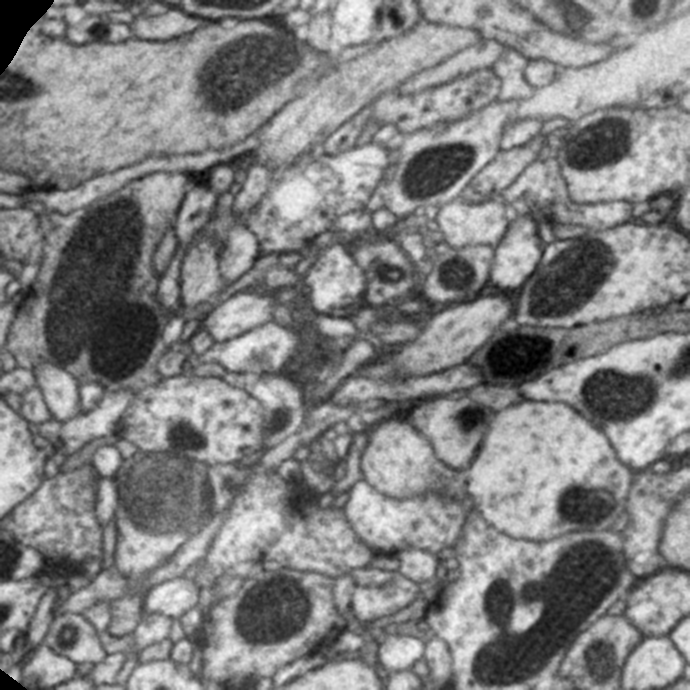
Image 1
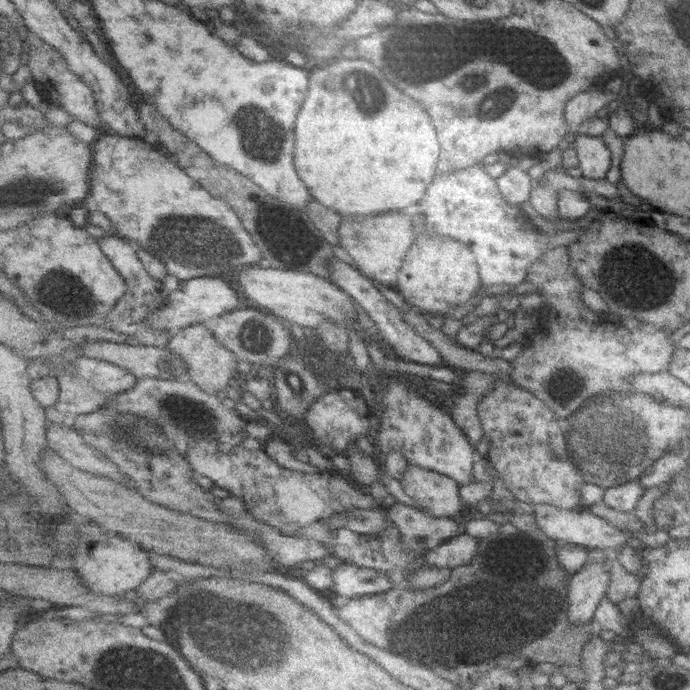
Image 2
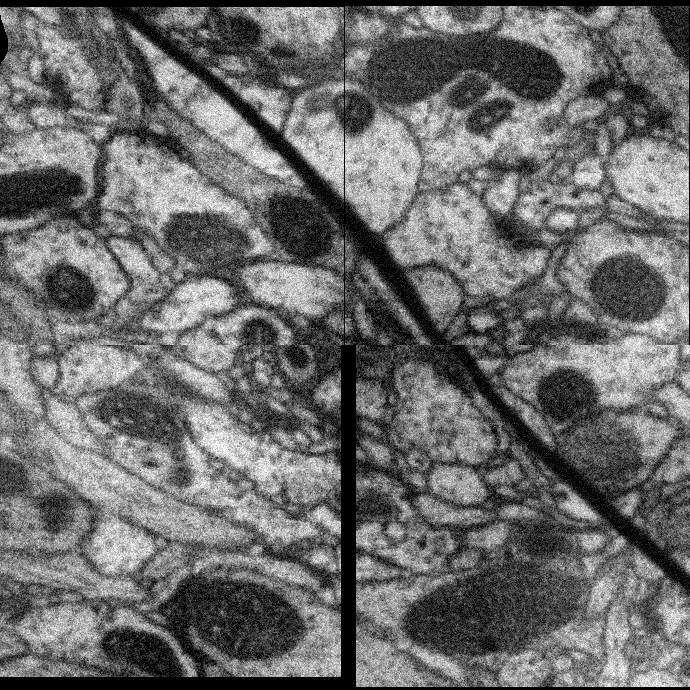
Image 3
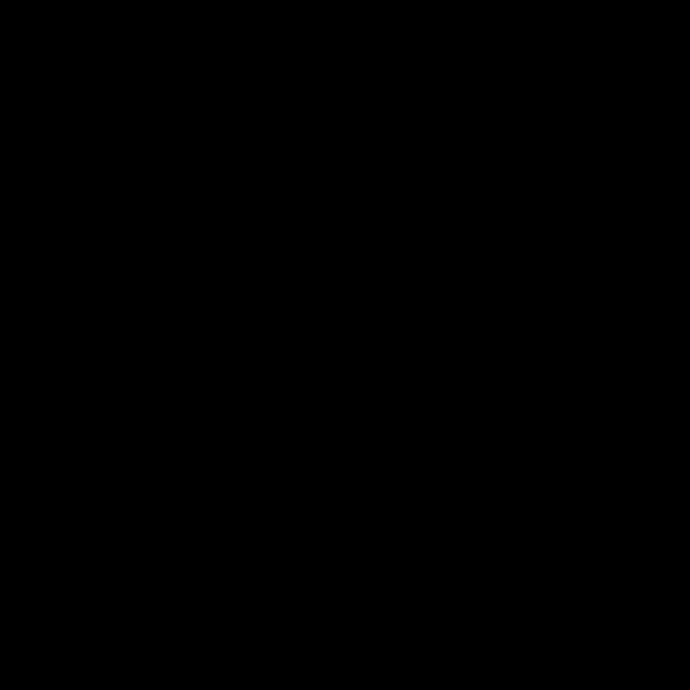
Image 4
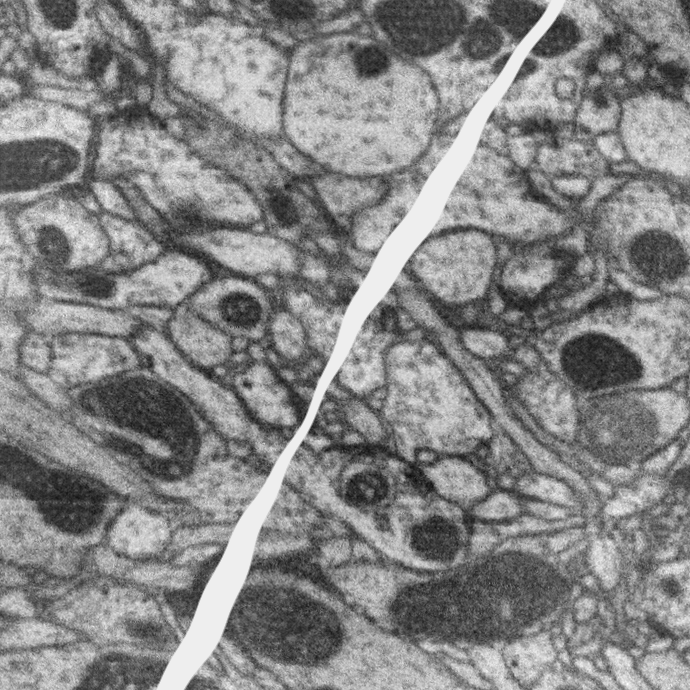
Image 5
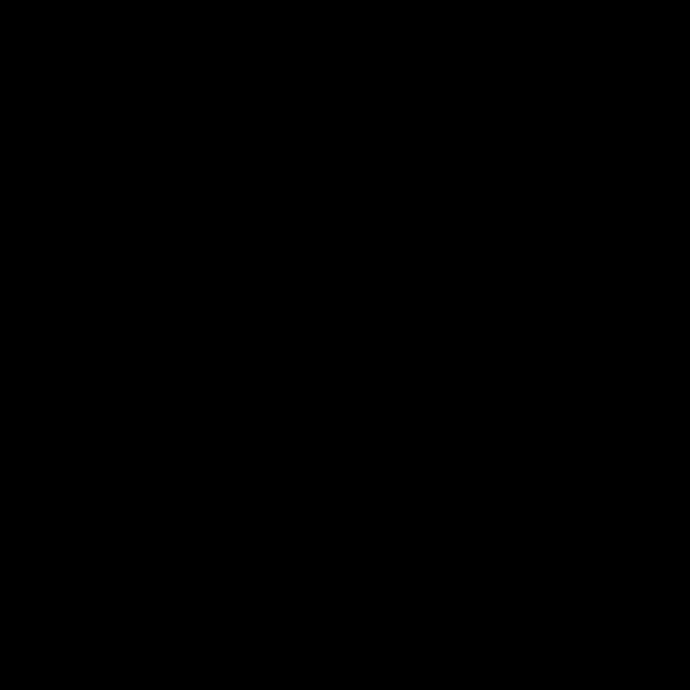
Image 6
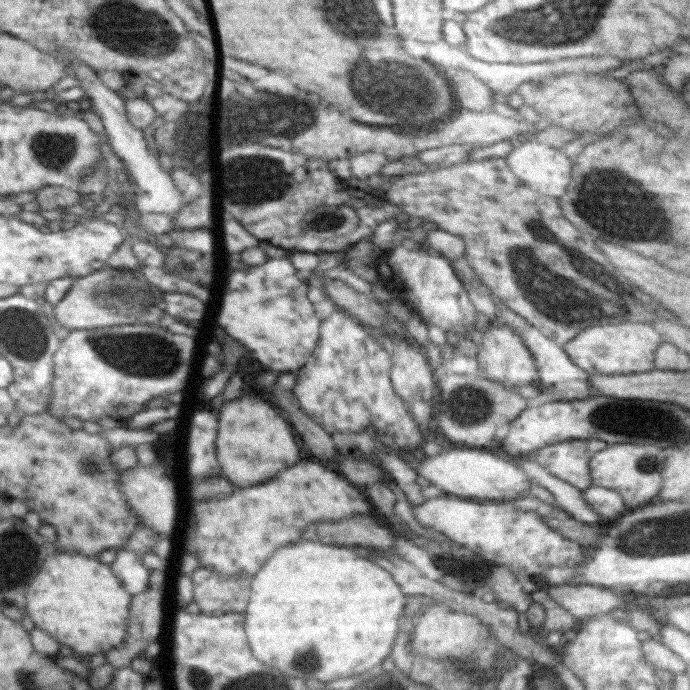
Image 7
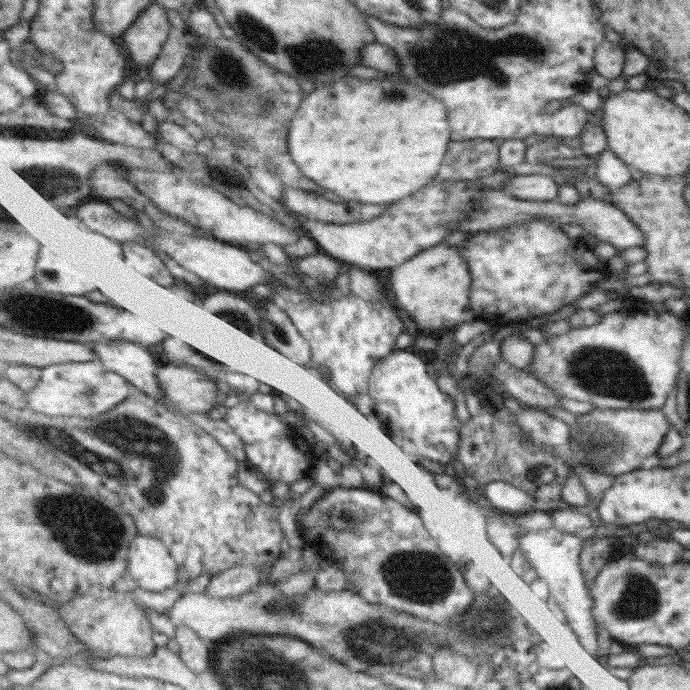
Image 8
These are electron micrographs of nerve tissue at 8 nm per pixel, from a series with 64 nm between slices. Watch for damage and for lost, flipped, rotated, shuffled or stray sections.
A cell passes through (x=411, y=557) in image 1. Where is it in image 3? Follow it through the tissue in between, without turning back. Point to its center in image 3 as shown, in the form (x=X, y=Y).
(x=503, y=194)

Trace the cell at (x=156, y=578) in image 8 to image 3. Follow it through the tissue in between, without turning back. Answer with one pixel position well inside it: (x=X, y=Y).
(x=116, y=547)

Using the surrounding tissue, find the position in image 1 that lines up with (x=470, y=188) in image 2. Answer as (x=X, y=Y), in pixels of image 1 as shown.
(x=445, y=532)

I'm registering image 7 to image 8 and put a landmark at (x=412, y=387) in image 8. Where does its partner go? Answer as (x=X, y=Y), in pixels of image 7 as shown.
(x=267, y=338)

